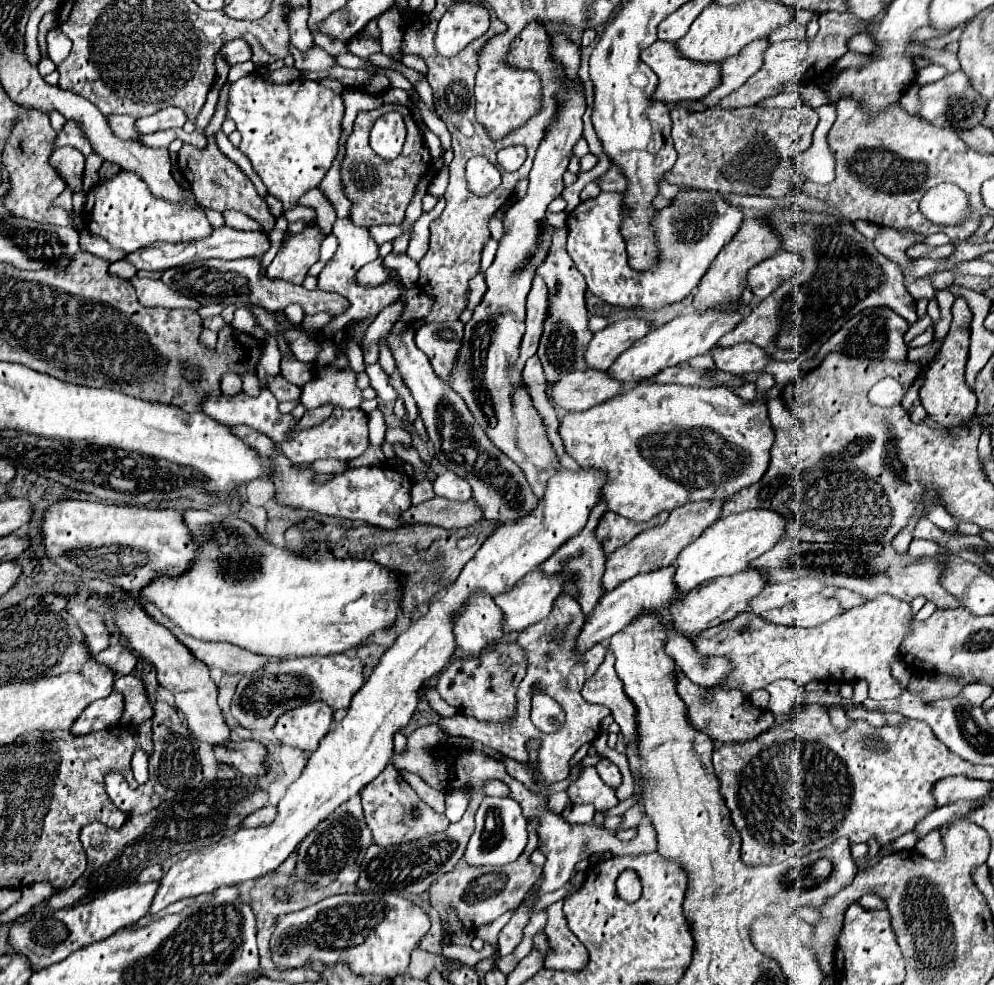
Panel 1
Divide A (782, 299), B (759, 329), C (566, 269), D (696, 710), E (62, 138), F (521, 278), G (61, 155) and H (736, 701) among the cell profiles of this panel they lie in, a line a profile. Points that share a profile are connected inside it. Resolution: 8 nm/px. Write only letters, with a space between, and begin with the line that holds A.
A B
C
D H
E
F
G

